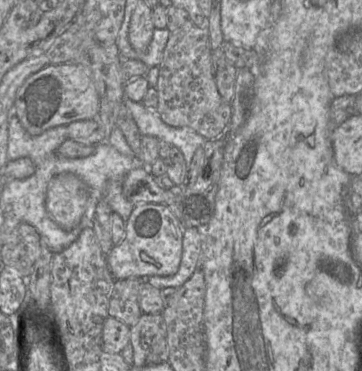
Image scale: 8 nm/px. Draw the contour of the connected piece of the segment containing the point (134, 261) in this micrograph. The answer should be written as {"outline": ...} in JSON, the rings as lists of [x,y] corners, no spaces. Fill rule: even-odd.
{"outline":[[[145,203],[135,205],[125,222],[125,238],[106,256],[115,280],[142,279],[148,276],[171,276],[180,266],[184,226],[167,205]]]}

